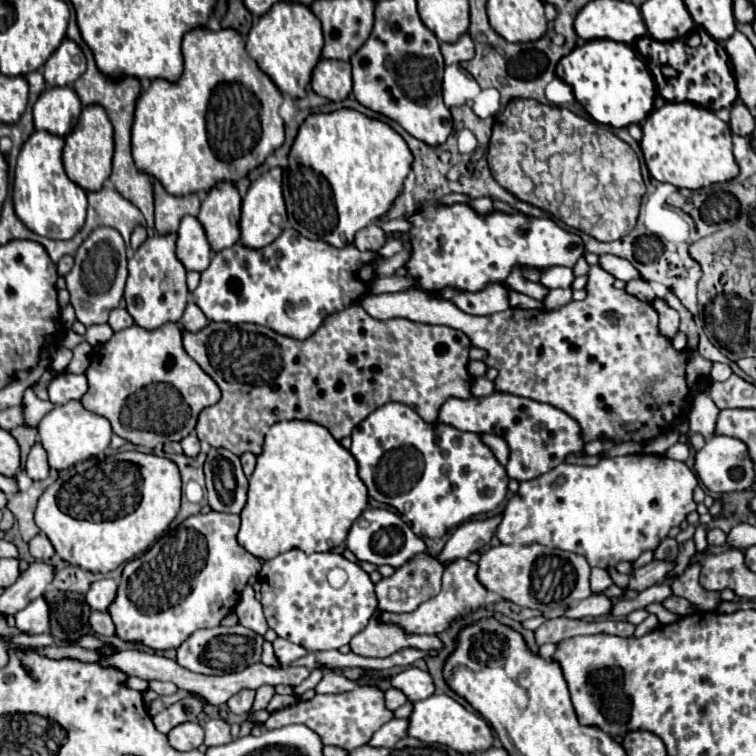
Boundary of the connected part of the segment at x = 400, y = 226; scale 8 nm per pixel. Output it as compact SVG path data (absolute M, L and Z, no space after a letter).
M403 216L403 218L399 218L399 220L387 220L387 222L379 222L379 226L387 232L387 234L391 234L391 232L401 232L401 234L405 234L405 232L409 232L411 230L411 222L409 222L409 216Z

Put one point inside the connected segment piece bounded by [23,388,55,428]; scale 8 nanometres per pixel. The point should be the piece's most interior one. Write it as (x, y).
(35, 409)

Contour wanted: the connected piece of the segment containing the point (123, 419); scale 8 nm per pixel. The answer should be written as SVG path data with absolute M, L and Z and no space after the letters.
M173 322L157 330L131 326L119 330L95 350L87 368L89 390L81 404L99 416L105 416L113 432L131 444L153 446L153 434L179 442L195 430L197 416L203 408L213 406L221 398L221 390L183 350L181 328Z

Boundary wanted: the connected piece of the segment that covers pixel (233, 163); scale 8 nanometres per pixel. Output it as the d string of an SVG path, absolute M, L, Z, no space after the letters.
M197 28L197 30L187 32L183 36L183 58L185 58L185 70L183 70L183 74L177 82L171 84L171 82L165 82L165 80L153 80L149 84L149 88L141 92L141 96L137 100L137 108L135 108L135 122L133 122L133 160L135 160L135 166L139 168L139 172L145 172L151 178L159 180L163 184L163 188L167 188L167 192L171 192L173 196L187 196L187 194L195 194L195 192L201 192L201 190L209 192L217 182L239 184L239 180L243 180L251 170L259 168L267 160L267 156L271 156L285 140L283 120L281 120L281 114L279 114L283 94L277 90L273 80L267 74L263 74L257 68L257 64L249 58L249 54L245 52L243 38L235 30L211 32L211 30L205 30L205 28Z

